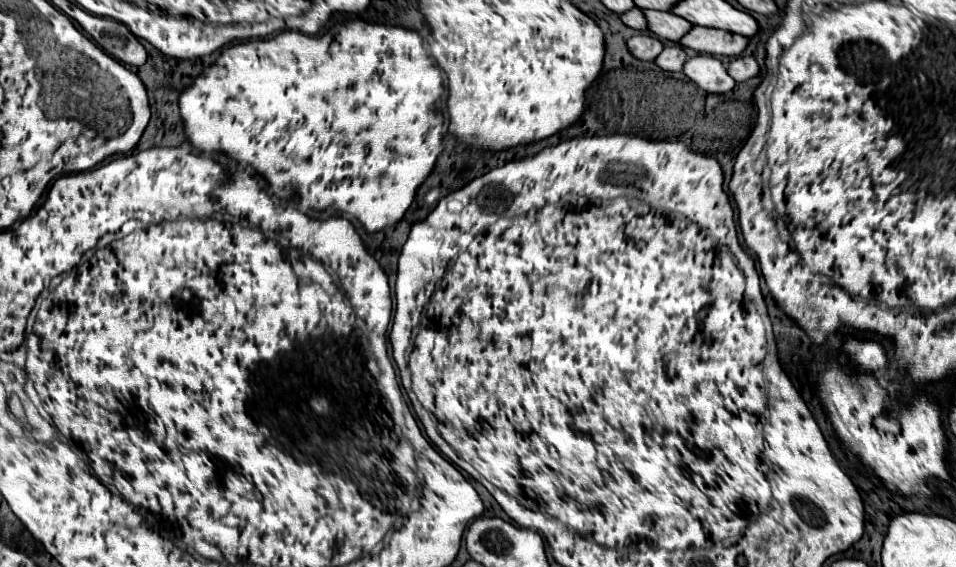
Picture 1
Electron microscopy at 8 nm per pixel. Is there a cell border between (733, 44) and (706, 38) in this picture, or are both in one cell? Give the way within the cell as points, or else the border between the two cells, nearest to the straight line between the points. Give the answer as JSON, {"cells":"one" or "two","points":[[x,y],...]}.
{"cells":"one","points":[[720,42]]}

